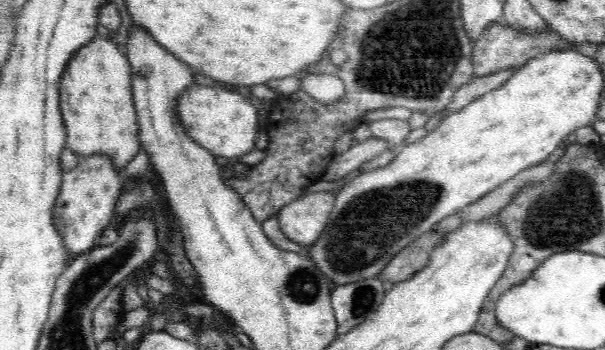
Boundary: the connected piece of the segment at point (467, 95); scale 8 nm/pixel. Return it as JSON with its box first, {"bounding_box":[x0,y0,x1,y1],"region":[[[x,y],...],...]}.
{"bounding_box":[442,66,519,118],"region":[[[516,66],[512,69],[499,71],[490,75],[482,77],[474,77],[469,83],[463,84],[455,93],[454,98],[446,105],[443,110],[442,118],[462,110],[466,104],[470,104],[472,100],[480,98],[482,94],[486,94],[495,88],[502,86],[515,72],[518,72],[519,67]]]}

